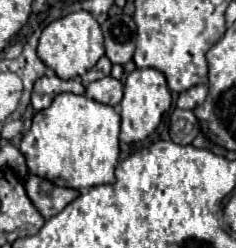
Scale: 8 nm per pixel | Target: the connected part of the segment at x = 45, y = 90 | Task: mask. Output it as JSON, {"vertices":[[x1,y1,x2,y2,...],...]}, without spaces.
{"vertices":[[42,76,36,84,34,84,34,92,32,92,32,106,34,110,44,110,52,104,52,100,60,94,60,92,74,92,74,94,84,94,84,86,80,78,72,78,72,80,60,80,58,76]]}

